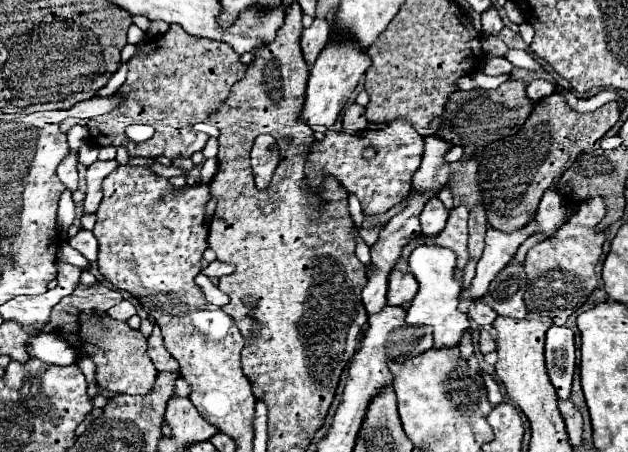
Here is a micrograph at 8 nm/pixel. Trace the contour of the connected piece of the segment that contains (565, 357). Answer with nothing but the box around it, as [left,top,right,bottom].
[544,325,576,399]

